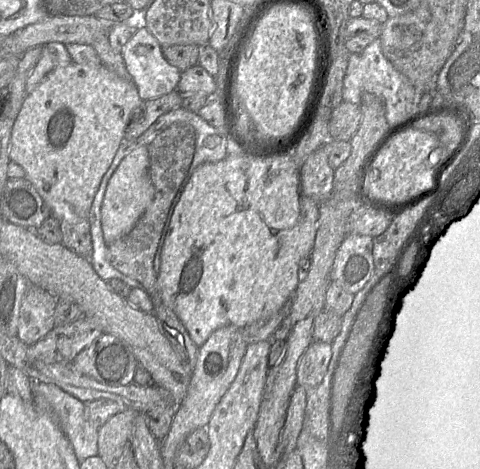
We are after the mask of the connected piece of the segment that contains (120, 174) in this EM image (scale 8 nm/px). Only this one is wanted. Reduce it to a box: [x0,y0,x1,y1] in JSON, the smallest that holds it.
[102,146,155,245]

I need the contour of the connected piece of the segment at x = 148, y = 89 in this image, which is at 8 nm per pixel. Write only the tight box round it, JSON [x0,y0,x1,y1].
[121,23,181,101]

